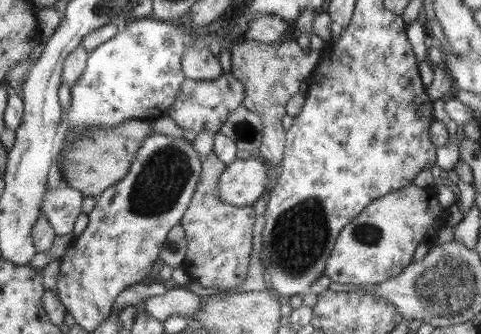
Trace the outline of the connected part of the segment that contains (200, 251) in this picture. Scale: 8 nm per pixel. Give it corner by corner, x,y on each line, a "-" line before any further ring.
214,152
210,153
210,155
207,155
203,159
203,161
201,162
201,176
194,193
194,197
192,197
192,200
190,200
189,206
187,207
187,210
182,216
179,224
184,228
185,236
187,239
186,257
184,258
184,261
182,263
182,268
185,269
187,275
192,280
198,281
198,283
200,283
202,287
217,287
218,289
228,290
242,285
242,283
244,283
244,280
246,279
246,273
248,273
248,265
250,265
250,257
252,257
252,228
254,227
254,221
256,221
256,214
254,213
253,206
238,207
235,205
225,204
222,200
219,199
216,190
218,190
219,179
225,169
227,169
227,165
225,163
222,163
222,160

